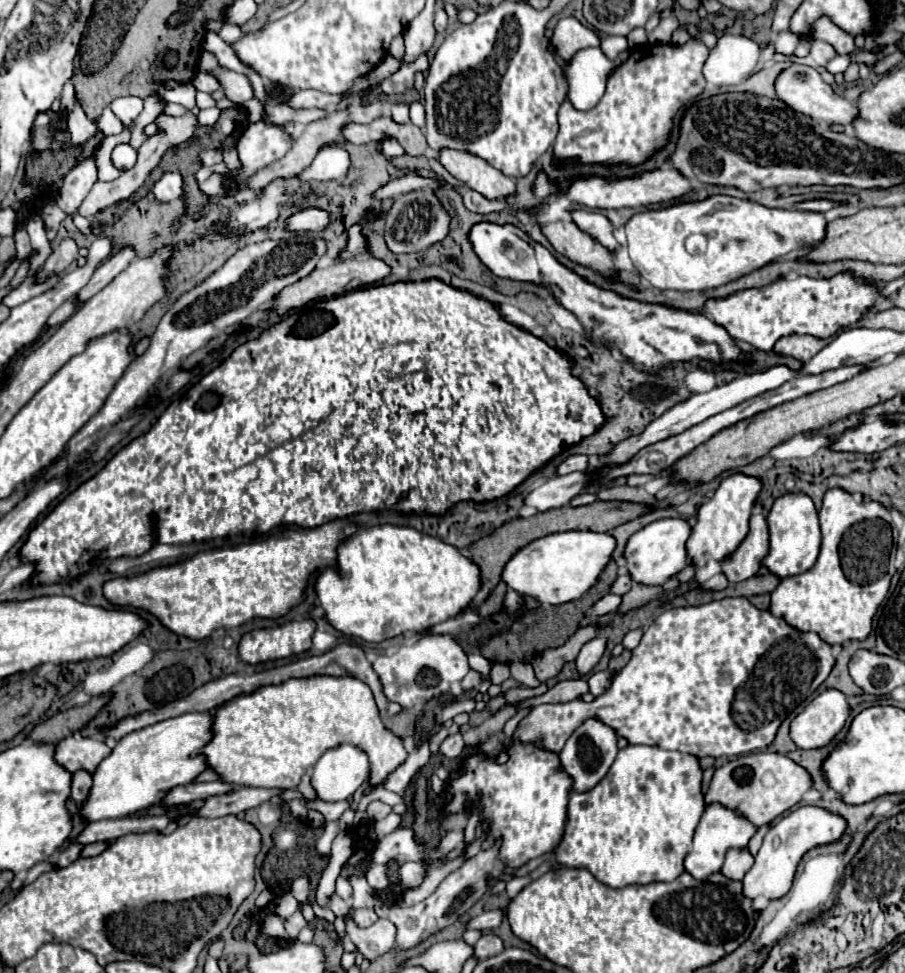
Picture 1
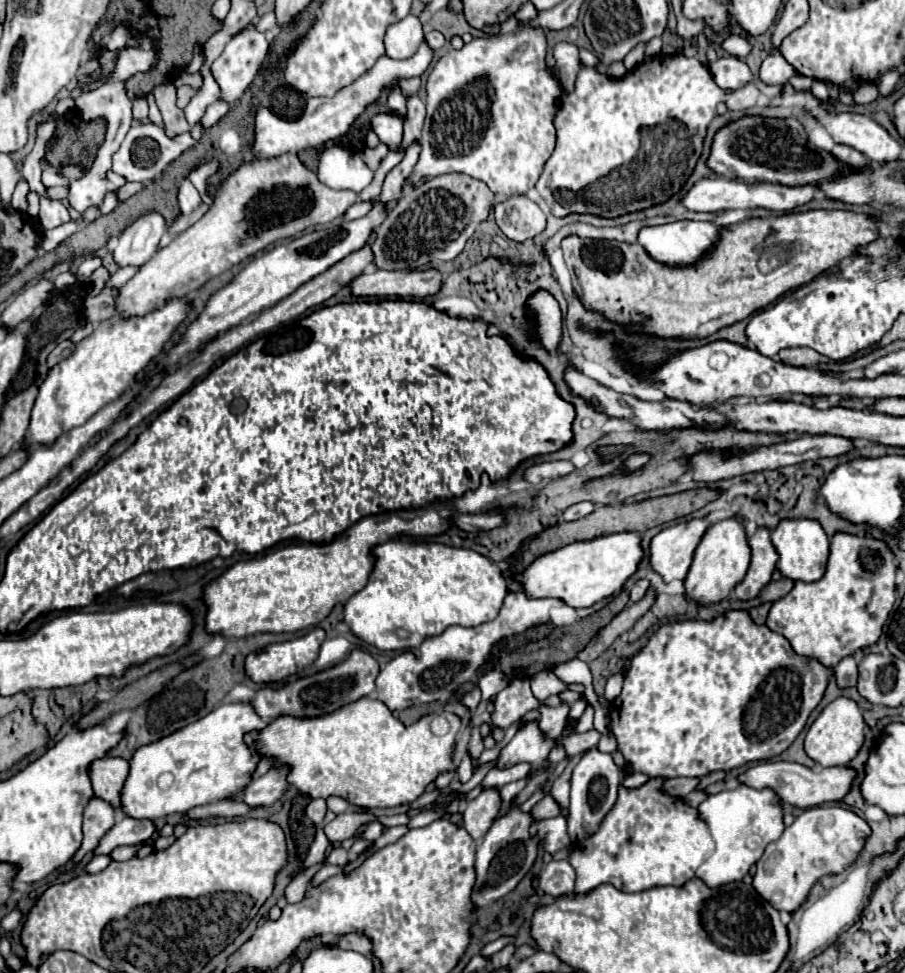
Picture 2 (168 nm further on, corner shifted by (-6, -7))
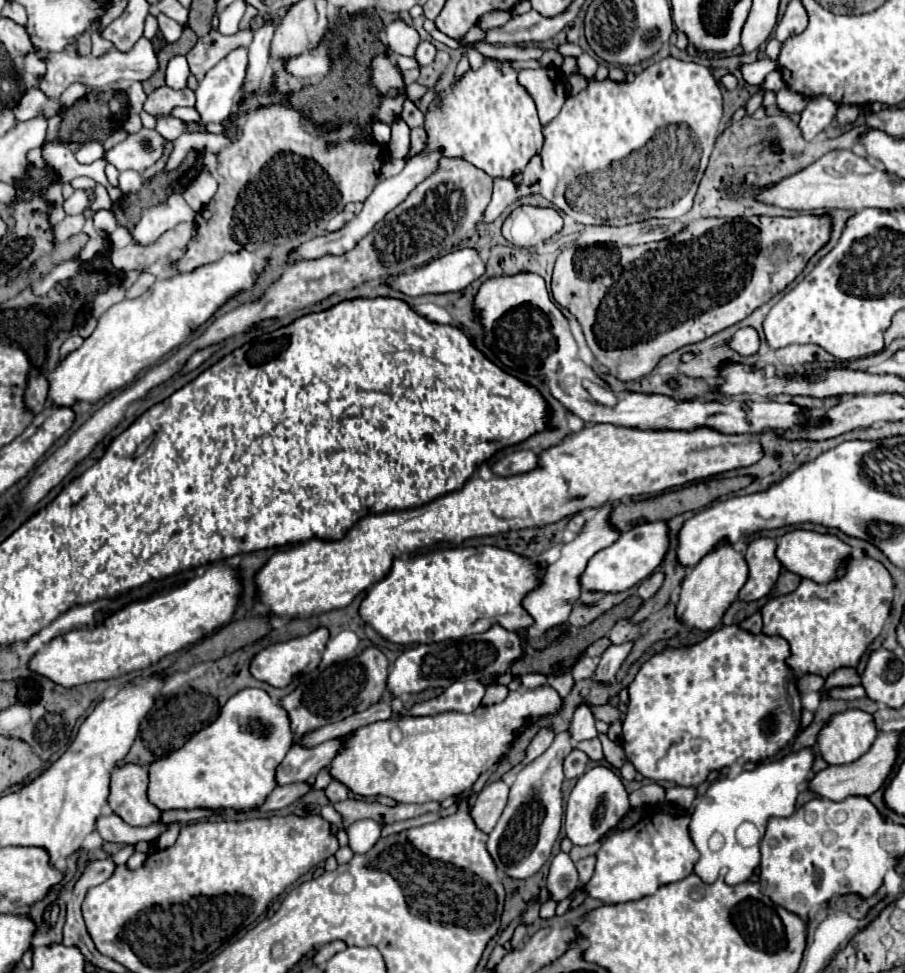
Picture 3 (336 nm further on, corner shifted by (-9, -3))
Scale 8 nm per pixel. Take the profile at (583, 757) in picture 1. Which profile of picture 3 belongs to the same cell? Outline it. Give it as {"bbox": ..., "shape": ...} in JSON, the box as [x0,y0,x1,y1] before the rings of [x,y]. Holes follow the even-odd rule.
{"bbox":[566,766,630,846],"shape":[[[594,766],[586,774],[582,774],[568,798],[566,804],[566,836],[576,846],[588,846],[598,842],[610,828],[618,824],[620,818],[624,818],[630,812],[628,794],[622,786],[620,776],[608,768],[608,766]]]}

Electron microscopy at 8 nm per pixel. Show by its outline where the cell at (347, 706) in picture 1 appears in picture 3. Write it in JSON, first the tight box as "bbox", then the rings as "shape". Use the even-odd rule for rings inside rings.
{"bbox":[330,684,562,802],"shape":[[[542,684],[534,690],[522,688],[522,692],[512,690],[504,702],[492,706],[478,706],[470,714],[438,714],[438,718],[390,718],[384,722],[374,722],[364,726],[346,742],[346,746],[338,752],[338,756],[330,764],[330,774],[334,780],[340,780],[354,794],[360,796],[388,796],[396,802],[442,802],[450,796],[458,796],[468,790],[484,770],[488,770],[494,762],[506,760],[508,750],[514,744],[514,736],[518,730],[526,730],[534,726],[538,720],[546,716],[554,716],[562,710],[560,694]]]}

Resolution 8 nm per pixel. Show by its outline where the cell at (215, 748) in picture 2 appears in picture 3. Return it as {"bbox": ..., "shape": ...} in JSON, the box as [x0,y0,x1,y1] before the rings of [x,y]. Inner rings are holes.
{"bbox":[148,688,294,812],"shape":[[[244,688],[234,694],[220,710],[220,716],[192,736],[182,750],[156,760],[154,766],[148,768],[148,798],[160,810],[200,808],[218,812],[248,812],[260,808],[268,794],[278,786],[276,768],[292,744],[294,736],[290,730],[288,712],[278,706],[264,690]],[[258,724],[262,726],[262,732],[256,732]]]}

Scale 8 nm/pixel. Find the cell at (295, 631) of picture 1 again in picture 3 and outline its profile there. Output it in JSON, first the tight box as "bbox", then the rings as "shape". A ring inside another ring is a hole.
{"bbox":[250,628,328,688],"shape":[[[318,628],[306,636],[298,636],[298,638],[292,638],[288,642],[272,644],[254,656],[250,672],[256,680],[268,682],[270,686],[276,686],[276,688],[286,688],[298,674],[308,674],[320,664],[326,642],[328,642],[328,630]]]}

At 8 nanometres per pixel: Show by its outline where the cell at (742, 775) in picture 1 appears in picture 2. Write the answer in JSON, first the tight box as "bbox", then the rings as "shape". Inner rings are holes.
{"bbox":[737,762,855,808],"shape":[[[765,762],[765,764],[757,764],[749,770],[745,770],[743,774],[737,776],[739,784],[763,790],[763,788],[771,788],[781,806],[789,806],[789,808],[813,808],[813,806],[821,806],[827,802],[839,802],[851,786],[851,780],[855,778],[855,772],[851,768],[823,768],[821,772],[813,772],[807,766],[795,764],[795,762]]]}

